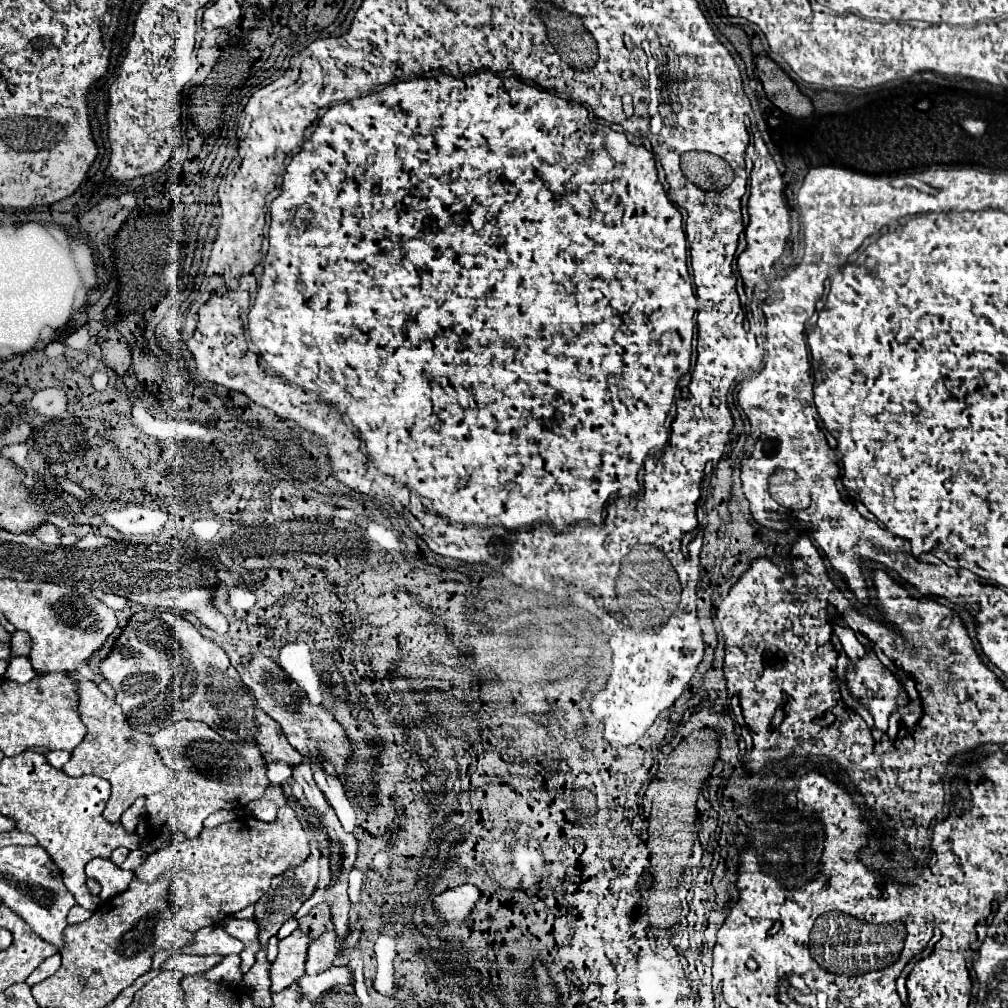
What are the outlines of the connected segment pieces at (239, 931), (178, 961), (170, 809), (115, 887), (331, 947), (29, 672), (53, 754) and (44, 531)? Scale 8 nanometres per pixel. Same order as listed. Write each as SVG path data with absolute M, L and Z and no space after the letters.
M230 919L230 921L224 925L226 931L228 931L232 937L240 939L240 941L246 945L246 949L240 953L240 957L242 957L242 971L244 971L244 973L254 965L254 955L256 955L256 951L258 951L258 937L256 937L254 923L256 923L256 921Z
M174 955L168 959L162 969L178 969L184 975L194 975L194 973L206 973L214 965L218 965L224 957L222 955L208 955L208 957L198 957L198 955Z
M176 721L158 731L152 743L166 765L178 771L174 783L158 795L146 797L150 827L160 827L158 833L168 839L176 839L178 833L184 833L188 839L198 837L204 819L210 813L220 809L236 809L252 799L260 799L270 785L266 777L266 761L254 745L232 743L206 723Z
M92 859L92 863L86 865L86 875L102 885L104 889L100 891L102 901L108 901L120 891L124 891L124 887L128 887L128 883L134 877L132 871L122 871L110 859Z
M336 931L322 933L316 941L310 943L308 959L306 959L306 973L316 975L332 967L332 961L336 959L338 949L338 935Z
M12 657L4 677L10 681L16 681L16 683L28 683L30 679L36 677L36 671L32 669L28 657Z
M50 751L50 753L46 755L46 759L48 759L48 763L50 763L54 769L62 769L62 765L70 759L70 753L68 753L68 751Z
M50 523L38 527L38 529L34 531L34 535L36 535L42 543L48 543L48 545L60 545L60 537L62 537L62 535L58 533L58 527L54 527L54 525L50 525Z

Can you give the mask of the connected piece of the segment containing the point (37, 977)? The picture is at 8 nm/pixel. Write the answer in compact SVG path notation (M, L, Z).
M60 953L52 955L50 959L46 959L46 961L44 961L44 963L26 979L26 983L28 983L28 985L36 985L36 983L44 981L46 977L54 975L58 969L60 969Z

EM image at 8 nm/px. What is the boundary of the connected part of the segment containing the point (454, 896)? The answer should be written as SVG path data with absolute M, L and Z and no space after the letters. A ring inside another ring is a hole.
M464 883L456 889L448 889L442 895L438 895L434 903L446 921L464 925L466 917L470 917L476 903L476 887L470 883Z

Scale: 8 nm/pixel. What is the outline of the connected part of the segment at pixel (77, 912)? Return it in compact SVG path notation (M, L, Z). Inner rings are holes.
M74 905L74 907L68 911L68 923L80 923L80 921L88 919L90 915L92 915L92 911L82 909L79 905Z

